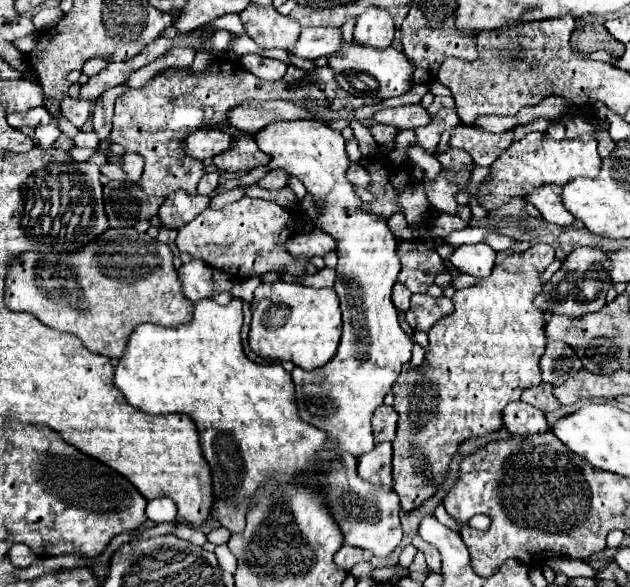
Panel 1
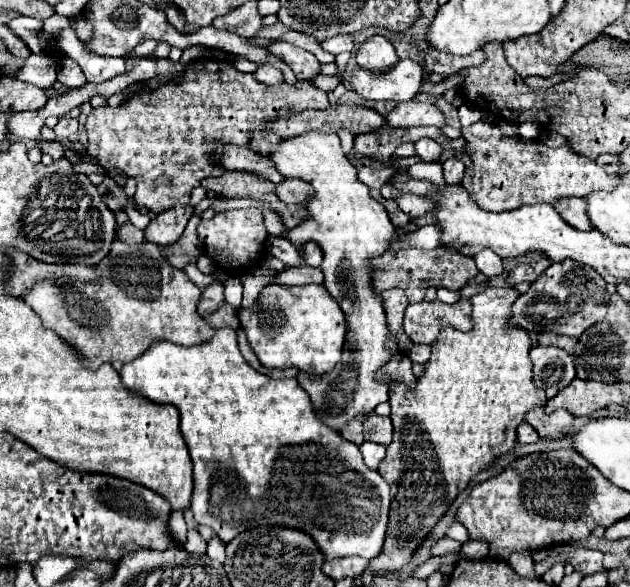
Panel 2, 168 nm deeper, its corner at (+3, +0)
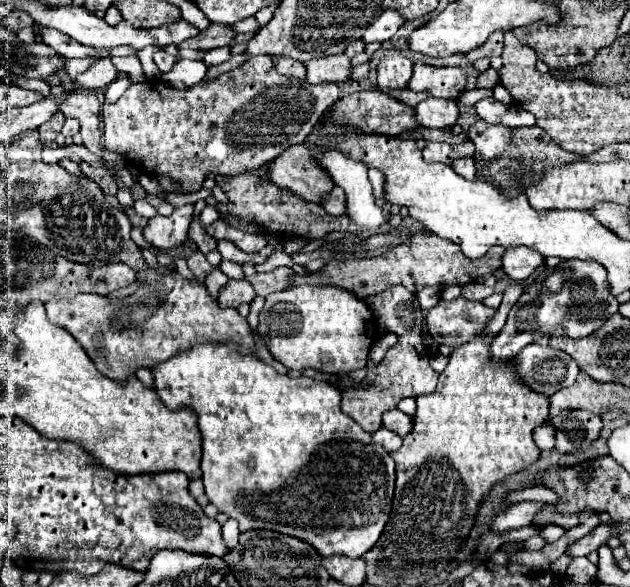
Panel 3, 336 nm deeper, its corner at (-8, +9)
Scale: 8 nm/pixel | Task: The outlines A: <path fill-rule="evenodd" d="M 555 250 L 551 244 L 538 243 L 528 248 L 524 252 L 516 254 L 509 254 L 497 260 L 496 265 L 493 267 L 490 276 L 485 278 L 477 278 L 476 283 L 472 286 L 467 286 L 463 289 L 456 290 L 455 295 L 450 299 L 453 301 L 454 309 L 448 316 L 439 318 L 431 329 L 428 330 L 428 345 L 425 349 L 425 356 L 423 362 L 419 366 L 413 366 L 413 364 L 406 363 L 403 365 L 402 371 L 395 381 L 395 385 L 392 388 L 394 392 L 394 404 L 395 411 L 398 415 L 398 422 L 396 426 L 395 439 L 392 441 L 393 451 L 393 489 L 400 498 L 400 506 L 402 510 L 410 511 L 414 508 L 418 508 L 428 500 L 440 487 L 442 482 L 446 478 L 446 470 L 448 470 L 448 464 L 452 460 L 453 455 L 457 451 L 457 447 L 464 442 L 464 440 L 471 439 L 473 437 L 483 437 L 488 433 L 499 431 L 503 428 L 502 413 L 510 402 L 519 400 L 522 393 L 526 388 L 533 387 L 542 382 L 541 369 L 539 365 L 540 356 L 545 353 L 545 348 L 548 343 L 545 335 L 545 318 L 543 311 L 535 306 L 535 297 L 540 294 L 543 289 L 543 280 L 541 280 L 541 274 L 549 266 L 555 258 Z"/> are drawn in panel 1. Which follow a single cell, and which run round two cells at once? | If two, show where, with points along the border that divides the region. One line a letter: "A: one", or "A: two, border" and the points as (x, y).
A: one

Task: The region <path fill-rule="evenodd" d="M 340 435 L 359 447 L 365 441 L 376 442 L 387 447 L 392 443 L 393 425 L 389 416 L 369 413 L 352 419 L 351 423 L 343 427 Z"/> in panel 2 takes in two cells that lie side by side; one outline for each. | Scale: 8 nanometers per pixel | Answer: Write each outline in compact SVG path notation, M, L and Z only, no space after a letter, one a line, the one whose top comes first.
M369 413L363 422L363 438L365 441L376 442L384 447L392 443L393 425L389 416Z
M367 415L356 416L356 419L352 419L351 423L343 427L340 435L360 447L360 445L365 442L365 438L363 438L363 422L366 417Z

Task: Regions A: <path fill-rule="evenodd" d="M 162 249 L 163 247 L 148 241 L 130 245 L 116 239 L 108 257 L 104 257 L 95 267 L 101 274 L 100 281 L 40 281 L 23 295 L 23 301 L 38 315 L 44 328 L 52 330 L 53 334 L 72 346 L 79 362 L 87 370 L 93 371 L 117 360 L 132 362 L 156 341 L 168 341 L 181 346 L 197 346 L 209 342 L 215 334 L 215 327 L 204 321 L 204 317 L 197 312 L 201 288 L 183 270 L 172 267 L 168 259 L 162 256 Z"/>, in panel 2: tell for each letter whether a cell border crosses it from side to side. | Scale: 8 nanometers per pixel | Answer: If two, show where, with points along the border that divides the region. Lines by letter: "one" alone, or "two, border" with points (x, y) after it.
A: one

